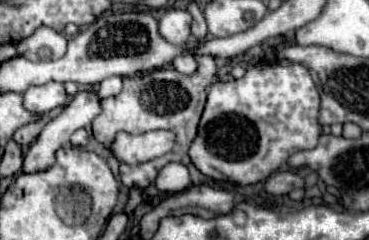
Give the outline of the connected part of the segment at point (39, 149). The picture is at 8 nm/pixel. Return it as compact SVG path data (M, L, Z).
M80 91L66 109L52 119L38 139L30 145L28 153L24 155L24 173L40 173L48 171L54 165L54 155L60 147L70 143L70 135L80 129L88 127L92 119L100 113L100 97L92 91Z

